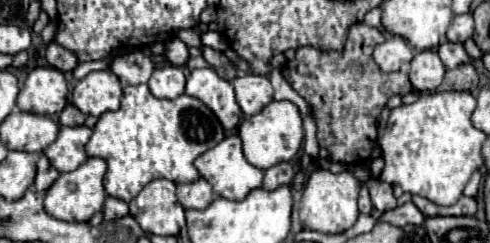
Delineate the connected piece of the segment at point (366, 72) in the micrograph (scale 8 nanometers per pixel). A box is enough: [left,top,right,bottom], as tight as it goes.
[282,23,412,165]

